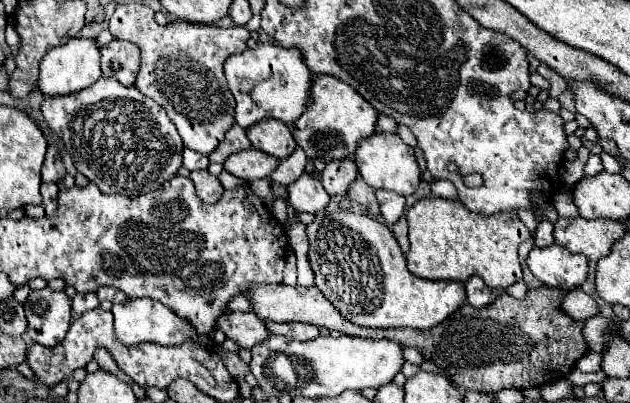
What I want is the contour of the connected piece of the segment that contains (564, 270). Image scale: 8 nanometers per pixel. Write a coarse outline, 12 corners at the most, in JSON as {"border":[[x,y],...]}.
{"border":[[558,243],[534,247],[528,269],[548,287],[570,291],[588,277],[588,259]]}

